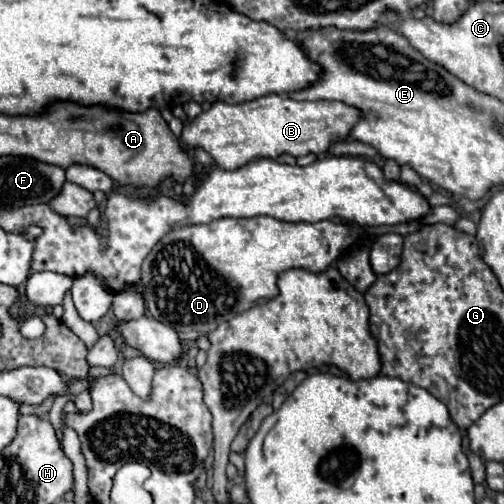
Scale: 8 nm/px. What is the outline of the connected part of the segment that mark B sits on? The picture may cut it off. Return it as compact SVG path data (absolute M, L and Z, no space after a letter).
M276 93L258 97L258 99L252 99L252 101L236 103L236 105L216 101L216 103L212 103L212 107L208 111L202 111L190 125L186 123L182 106L175 106L171 111L176 118L184 121L184 131L182 131L182 137L180 137L184 147L186 149L202 147L206 153L212 155L212 159L222 169L238 169L244 163L248 163L250 159L260 159L260 157L276 159L282 153L290 153L294 157L308 155L308 153L324 155L324 153L328 153L330 145L350 139L350 131L354 129L354 125L362 117L360 109L346 105L342 101L296 101L288 95L276 95Z

